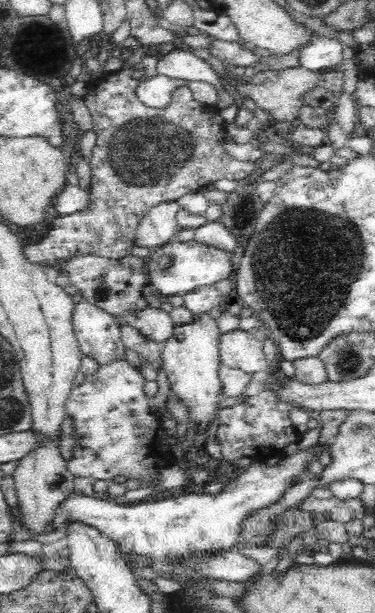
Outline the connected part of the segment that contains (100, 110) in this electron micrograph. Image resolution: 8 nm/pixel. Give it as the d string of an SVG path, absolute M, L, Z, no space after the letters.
M125 66L113 73L103 74L90 83L84 97L90 110L95 129L96 144L89 158L91 187L88 205L75 214L58 216L50 224L43 238L35 242L23 238L23 252L34 265L47 266L58 263L71 255L88 254L108 259L129 259L135 243L137 228L145 214L163 202L176 202L184 194L201 190L216 180L244 182L253 174L254 162L231 158L220 147L219 137L225 133L225 124L217 105L199 104L189 88L182 86L173 90L170 101L161 108L144 105L135 92L133 67Z

